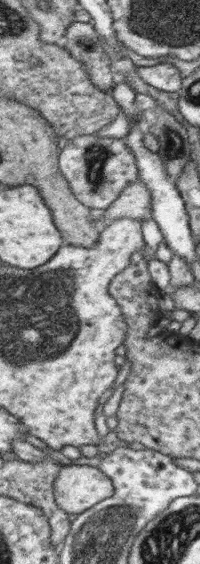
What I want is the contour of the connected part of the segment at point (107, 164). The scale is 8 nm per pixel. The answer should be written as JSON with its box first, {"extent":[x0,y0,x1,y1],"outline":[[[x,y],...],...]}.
{"extent":[59,133,140,210],"outline":[[[98,133],[81,135],[69,139],[67,144],[59,149],[59,154],[60,170],[68,179],[73,194],[90,209],[107,210],[124,189],[140,178],[136,155],[132,153],[132,147],[120,138],[103,137]]]}

